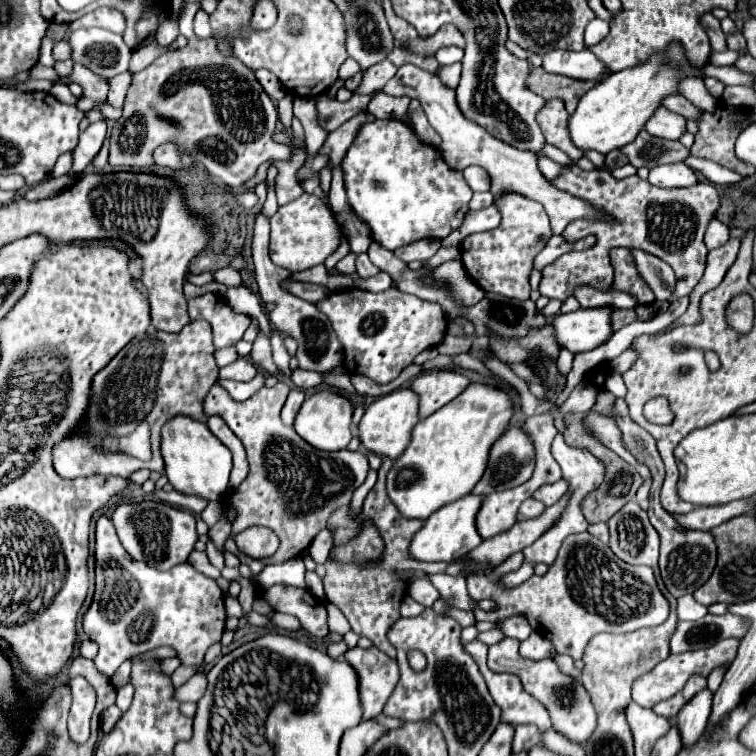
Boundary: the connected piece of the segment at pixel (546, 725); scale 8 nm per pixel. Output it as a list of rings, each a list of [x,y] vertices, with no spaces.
[[[473,640],[473,642],[465,644],[465,650],[475,658],[475,662],[477,662],[477,666],[479,666],[479,670],[481,670],[485,682],[487,682],[487,688],[489,688],[495,704],[501,708],[501,722],[513,724],[513,726],[531,722],[531,724],[535,724],[539,728],[539,732],[549,732],[551,730],[551,720],[549,720],[547,710],[529,692],[525,692],[525,688],[521,686],[521,680],[515,674],[497,674],[497,672],[491,672],[487,668],[487,646],[485,644]]]

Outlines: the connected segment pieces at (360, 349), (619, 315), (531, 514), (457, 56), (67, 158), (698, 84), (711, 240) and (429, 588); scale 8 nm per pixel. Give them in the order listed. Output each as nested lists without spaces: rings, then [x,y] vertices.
[[[361,288],[339,290],[331,292],[315,306],[319,306],[333,324],[345,352],[345,368],[351,374],[363,374],[377,384],[395,380],[403,368],[413,364],[419,352],[437,346],[443,340],[447,326],[445,312],[439,304],[395,288],[383,292],[367,292]]]
[[[615,310],[613,312],[613,330],[619,330],[633,320],[635,320],[635,310]]]
[[[527,498],[527,500],[521,504],[521,508],[519,508],[517,520],[531,520],[531,518],[535,518],[535,516],[541,516],[543,512],[545,512],[545,506],[543,506],[543,504],[539,504],[539,502],[533,500],[533,498]]]
[[[441,48],[439,52],[435,52],[435,58],[439,64],[453,64],[453,62],[459,62],[463,58],[463,50],[461,48]]]
[[[71,152],[63,154],[63,156],[57,160],[57,164],[55,164],[55,168],[53,168],[53,176],[63,176],[63,174],[67,174],[69,170],[71,170]]]
[[[687,78],[681,86],[681,94],[691,100],[697,108],[701,108],[703,112],[713,112],[717,108],[717,100],[707,92],[705,88],[704,80],[699,78]]]
[[[713,218],[711,224],[707,226],[707,232],[705,232],[705,246],[711,250],[711,248],[725,244],[727,240],[729,240],[729,228],[721,220]]]
[[[423,576],[423,578],[413,580],[413,584],[409,586],[409,596],[415,598],[417,602],[421,602],[423,606],[429,606],[429,604],[433,604],[439,598],[439,592],[431,584],[429,576]]]

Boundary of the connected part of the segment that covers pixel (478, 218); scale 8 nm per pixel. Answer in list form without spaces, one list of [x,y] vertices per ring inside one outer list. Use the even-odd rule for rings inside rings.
[[[489,206],[489,208],[485,208],[485,210],[469,210],[467,212],[467,216],[465,216],[465,220],[463,220],[463,224],[461,224],[461,228],[457,228],[447,240],[443,240],[441,244],[443,246],[459,246],[459,242],[465,238],[465,236],[469,236],[469,234],[473,234],[473,232],[483,232],[483,230],[491,230],[491,228],[495,228],[495,208],[493,206]]]

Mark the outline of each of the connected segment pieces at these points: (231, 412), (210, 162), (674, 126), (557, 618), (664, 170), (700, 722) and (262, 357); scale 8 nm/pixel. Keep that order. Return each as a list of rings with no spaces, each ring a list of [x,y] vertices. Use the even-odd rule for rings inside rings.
[[[277,382],[271,388],[261,388],[245,402],[235,402],[219,384],[215,384],[205,398],[205,414],[221,416],[247,450],[249,476],[235,492],[227,492],[223,498],[227,506],[235,506],[239,512],[233,522],[231,538],[225,540],[223,550],[239,556],[241,562],[249,564],[253,574],[259,574],[267,564],[285,562],[307,550],[311,540],[327,526],[329,514],[351,502],[353,490],[365,482],[369,472],[369,462],[363,452],[321,452],[311,448],[293,428],[283,426],[279,414],[289,390],[291,388],[285,382]],[[249,526],[271,528],[281,540],[279,550],[273,556],[259,560],[239,552],[233,536]]]
[[[187,4],[179,20],[179,28],[187,28],[187,48],[165,52],[151,66],[133,74],[123,116],[111,130],[109,164],[137,166],[147,172],[153,164],[151,152],[159,144],[175,140],[183,160],[197,160],[215,180],[235,188],[251,180],[265,160],[289,160],[291,150],[271,138],[277,126],[277,108],[253,72],[235,58],[223,58],[215,40],[197,40],[189,30],[197,10],[197,4]]]
[[[659,108],[645,124],[645,130],[657,138],[679,140],[683,130],[687,130],[687,120],[683,120],[683,116],[675,116],[675,112],[667,112],[667,108]]]
[[[591,524],[589,530],[593,536],[589,532],[567,536],[557,560],[549,566],[549,572],[545,576],[531,576],[519,588],[503,590],[497,580],[521,566],[522,552],[509,556],[493,570],[491,576],[467,576],[467,590],[471,598],[489,598],[497,604],[491,612],[475,610],[475,618],[495,622],[513,614],[525,614],[533,630],[555,642],[557,654],[567,654],[571,658],[581,658],[591,638],[601,632],[627,634],[645,626],[663,624],[669,616],[669,602],[659,592],[653,570],[649,566],[631,566],[619,560],[607,546],[607,524]]]
[[[675,162],[675,164],[663,164],[659,168],[651,168],[649,182],[661,188],[685,188],[697,184],[697,176],[683,162]]]
[[[709,690],[699,692],[691,702],[687,702],[681,712],[675,718],[675,724],[679,728],[681,740],[685,748],[691,748],[699,742],[699,738],[703,736],[709,712],[711,712],[711,698],[713,694]]]
[[[259,332],[259,336],[253,342],[253,350],[251,350],[251,360],[255,366],[259,366],[263,372],[273,374],[273,376],[281,376],[283,372],[275,366],[273,358],[271,358],[271,346],[269,340]]]

